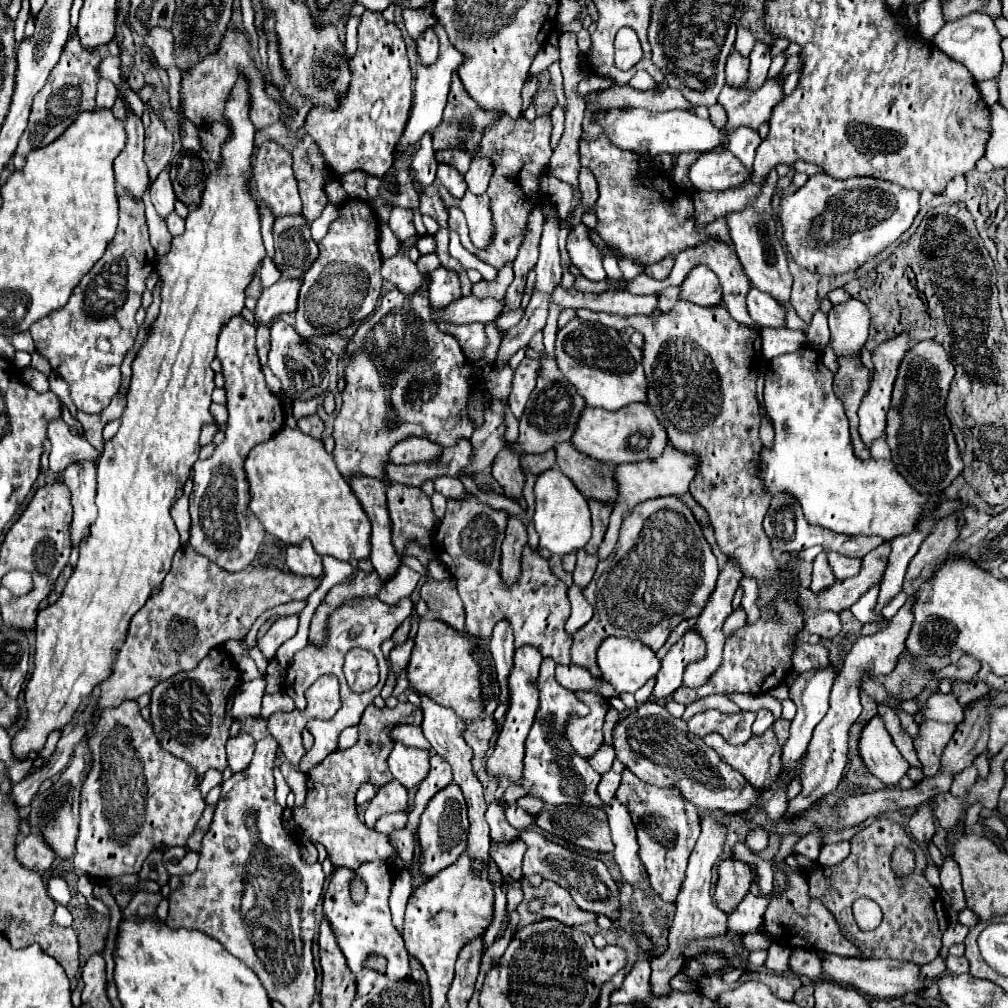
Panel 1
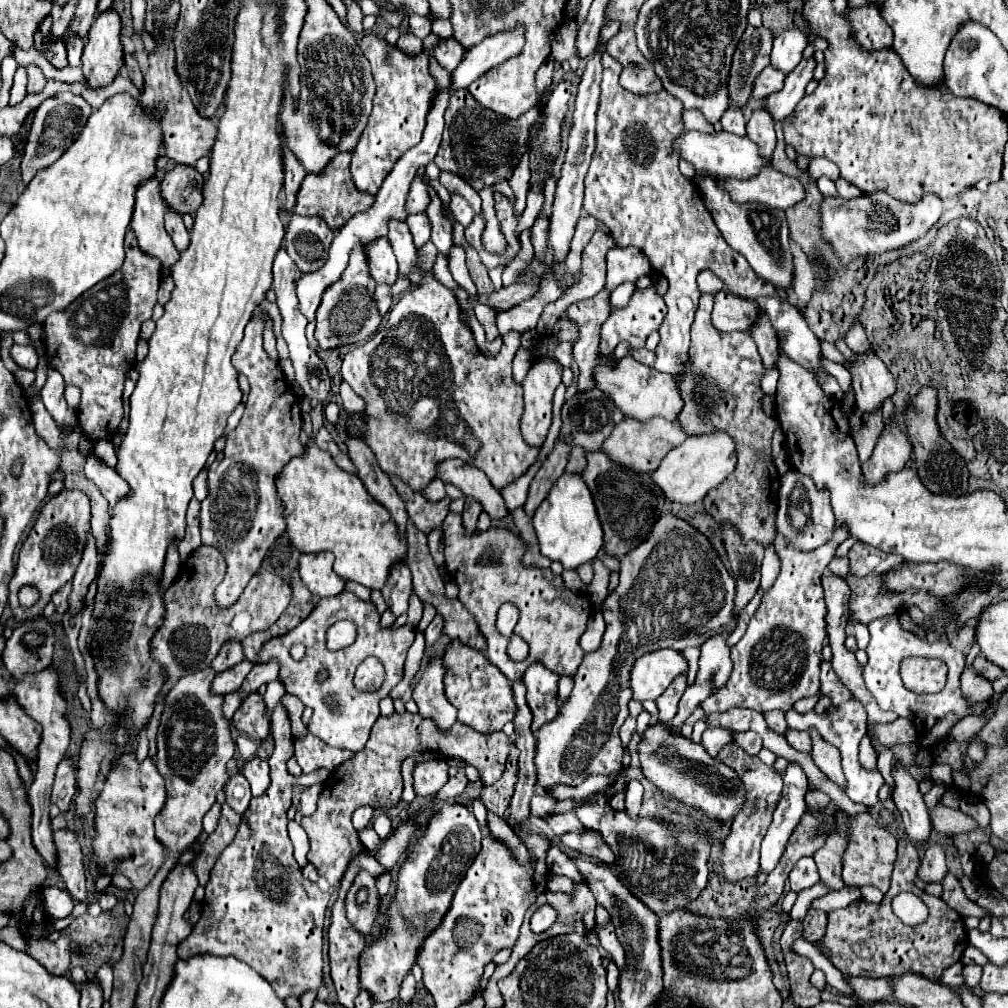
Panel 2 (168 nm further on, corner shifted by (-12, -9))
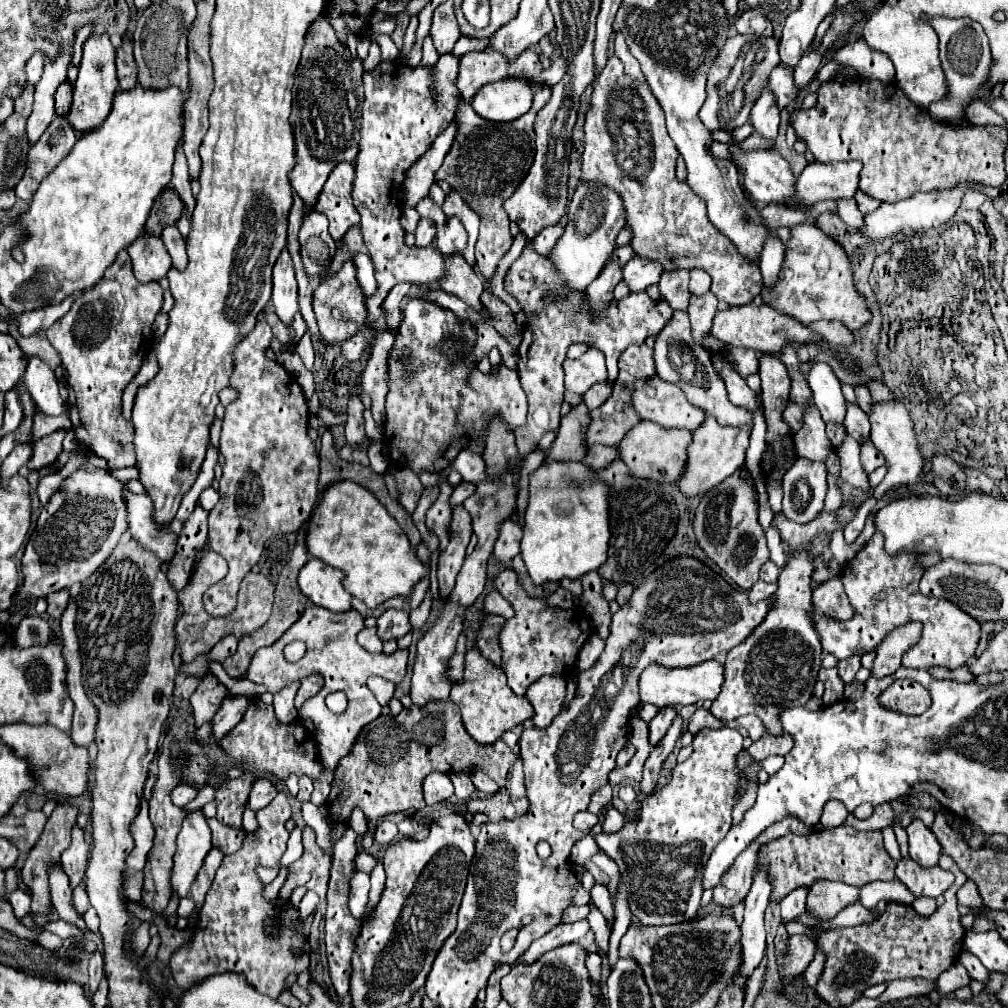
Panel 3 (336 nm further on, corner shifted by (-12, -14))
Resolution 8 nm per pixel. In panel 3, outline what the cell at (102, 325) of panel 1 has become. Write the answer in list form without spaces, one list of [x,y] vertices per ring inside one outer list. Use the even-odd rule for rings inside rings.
[[[122,250],[108,272],[104,272],[104,280],[100,280],[100,284],[96,284],[92,290],[78,294],[70,312],[46,330],[48,342],[58,350],[62,366],[68,370],[68,388],[72,390],[68,398],[68,412],[72,418],[74,434],[78,442],[104,458],[110,470],[136,466],[136,452],[132,448],[132,424],[122,416],[122,392],[138,374],[144,356],[152,350],[152,324],[164,302],[162,294],[164,290],[160,284],[140,284],[134,278],[130,256],[126,250]]]

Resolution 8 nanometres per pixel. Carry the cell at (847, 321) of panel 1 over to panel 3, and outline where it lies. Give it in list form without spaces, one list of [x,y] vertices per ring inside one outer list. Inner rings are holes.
[[[894,400],[894,402],[888,402],[888,404],[878,404],[874,402],[872,404],[872,414],[870,414],[870,424],[872,424],[872,434],[870,434],[870,440],[872,444],[878,448],[878,452],[884,456],[886,460],[886,476],[884,480],[874,488],[874,492],[870,494],[870,498],[854,512],[854,518],[844,526],[844,540],[846,544],[852,544],[858,534],[862,532],[864,528],[864,522],[866,522],[866,516],[870,512],[870,508],[876,504],[876,498],[882,498],[884,492],[888,492],[890,488],[894,486],[912,486],[912,484],[918,484],[924,480],[924,456],[920,452],[920,446],[918,446],[918,438],[916,438],[916,432],[914,432],[914,424],[904,408],[904,404],[900,400]]]

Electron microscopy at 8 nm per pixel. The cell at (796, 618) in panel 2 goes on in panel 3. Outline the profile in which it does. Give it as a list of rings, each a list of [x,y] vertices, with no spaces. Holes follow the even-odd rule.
[[[844,504],[838,510],[838,516],[820,512],[816,520],[808,524],[796,524],[782,514],[774,516],[776,526],[780,528],[782,540],[790,546],[794,546],[794,556],[788,558],[788,564],[780,572],[778,578],[778,592],[772,600],[770,612],[766,620],[736,648],[732,648],[726,656],[724,668],[726,668],[726,680],[722,686],[720,696],[712,704],[712,714],[720,720],[736,720],[744,714],[756,714],[762,722],[768,734],[780,736],[784,734],[782,726],[778,724],[778,714],[786,708],[804,706],[812,698],[812,690],[818,678],[820,670],[820,658],[822,658],[822,646],[818,632],[814,630],[814,622],[810,620],[812,606],[812,586],[810,576],[814,572],[814,560],[802,552],[802,548],[822,530],[826,530],[830,536],[836,530],[838,522],[840,526],[846,526],[854,516],[852,506]]]

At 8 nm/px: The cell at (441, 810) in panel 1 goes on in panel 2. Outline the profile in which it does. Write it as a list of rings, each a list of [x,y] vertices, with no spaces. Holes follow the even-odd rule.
[[[450,803],[432,815],[426,831],[412,845],[408,859],[400,867],[396,895],[392,897],[392,909],[398,917],[392,923],[390,913],[388,931],[368,943],[360,955],[360,983],[376,1001],[392,1001],[398,997],[400,983],[412,969],[422,939],[440,925],[458,883],[480,853],[480,841],[482,833],[472,811],[462,803]]]

